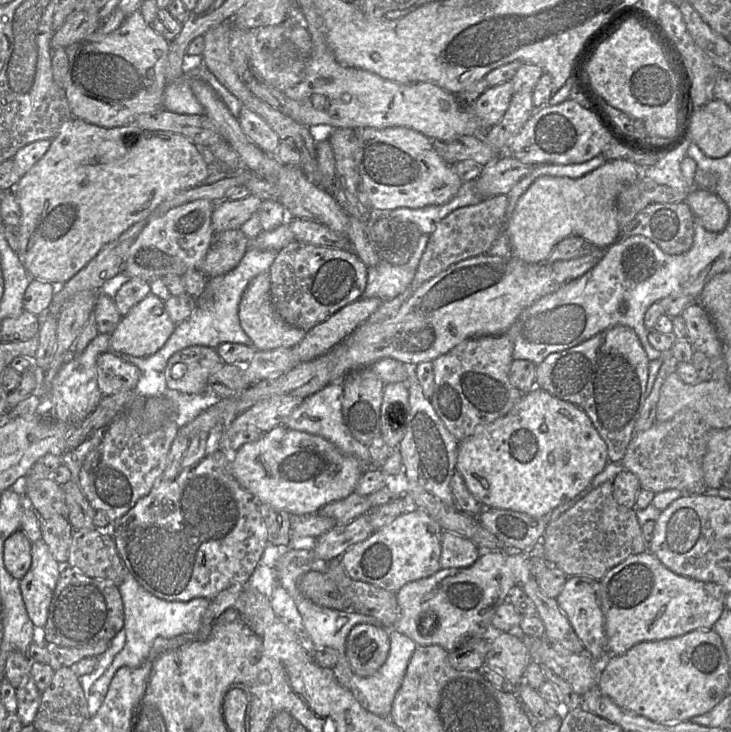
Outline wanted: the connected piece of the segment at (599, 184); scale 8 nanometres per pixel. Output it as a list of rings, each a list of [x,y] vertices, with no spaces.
[[[612,160],[577,179],[551,176],[537,178],[519,198],[511,217],[506,220],[511,256],[527,263],[548,262],[553,248],[569,236],[579,236],[600,249],[608,249],[620,239],[616,206],[618,194],[641,177],[641,167],[630,161]]]

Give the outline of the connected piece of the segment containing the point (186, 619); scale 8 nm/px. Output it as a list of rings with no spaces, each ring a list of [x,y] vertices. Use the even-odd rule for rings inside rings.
[[[125,569],[123,581],[118,586],[124,606],[125,644],[116,654],[111,665],[94,682],[91,694],[104,698],[115,672],[123,666],[138,668],[147,659],[156,638],[174,638],[184,634],[198,632],[202,618],[210,604],[210,599],[194,598],[187,602],[166,601],[159,599],[145,590],[137,580]]]

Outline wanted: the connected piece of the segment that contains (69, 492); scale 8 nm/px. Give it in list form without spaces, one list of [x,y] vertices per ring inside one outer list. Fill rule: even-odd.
[[[69,481],[62,485],[68,509],[67,520],[74,530],[95,529],[93,519],[96,510],[93,509],[84,496],[77,481]]]

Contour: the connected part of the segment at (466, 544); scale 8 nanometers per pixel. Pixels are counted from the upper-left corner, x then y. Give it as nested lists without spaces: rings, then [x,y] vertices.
[[[443,531],[440,568],[467,568],[479,558],[481,551],[468,539]]]

